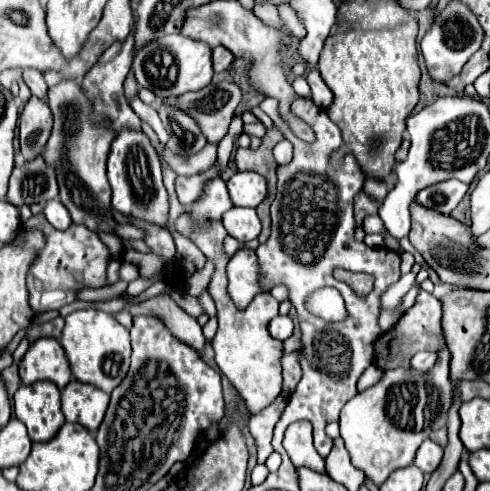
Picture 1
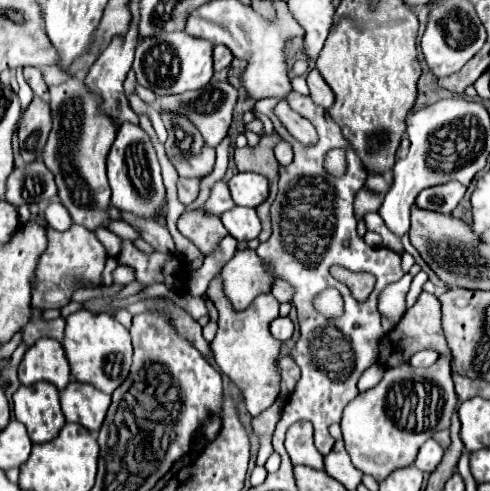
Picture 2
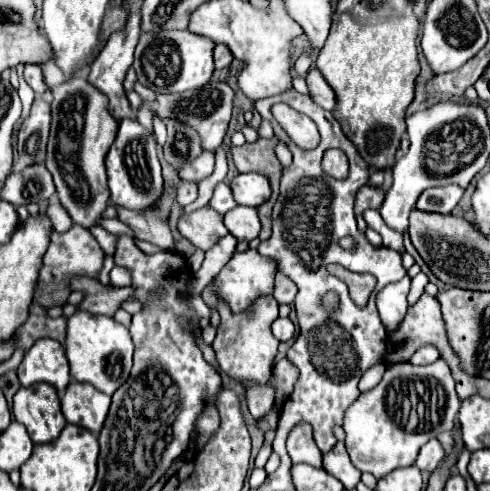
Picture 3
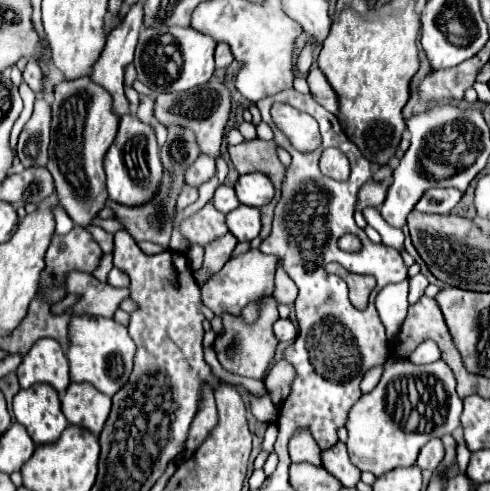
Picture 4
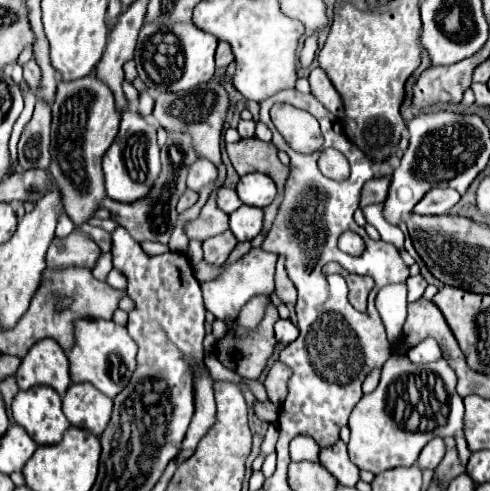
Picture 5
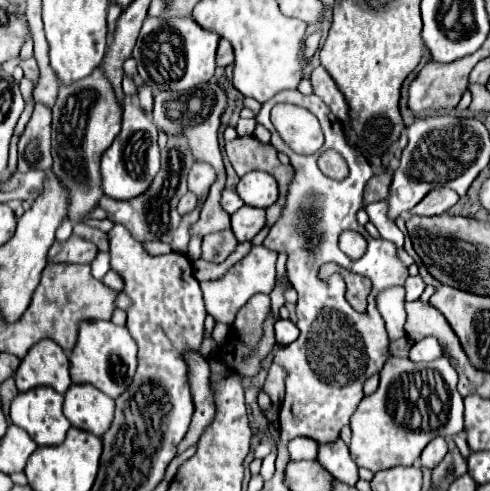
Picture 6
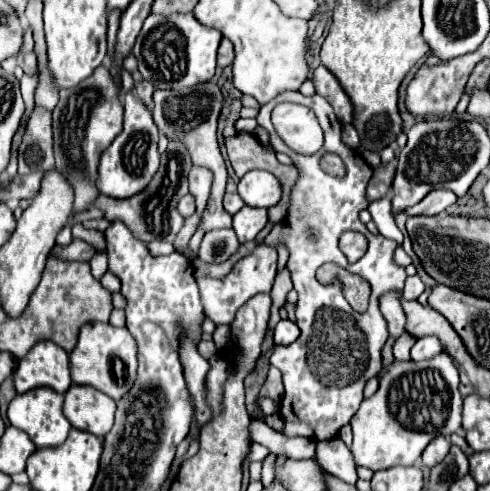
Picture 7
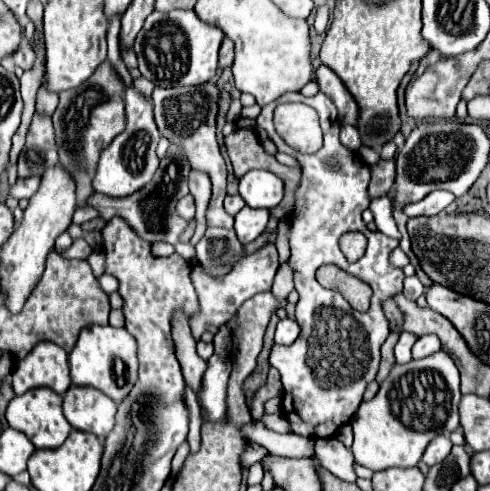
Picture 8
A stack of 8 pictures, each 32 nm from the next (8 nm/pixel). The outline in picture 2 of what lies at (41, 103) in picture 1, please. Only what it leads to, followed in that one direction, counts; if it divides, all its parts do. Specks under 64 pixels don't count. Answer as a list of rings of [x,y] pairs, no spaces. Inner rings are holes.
[[[34,96],[30,106],[22,112],[20,128],[18,128],[18,140],[20,140],[20,154],[24,162],[32,162],[42,158],[44,144],[48,140],[52,128],[52,116],[50,106],[42,98]]]

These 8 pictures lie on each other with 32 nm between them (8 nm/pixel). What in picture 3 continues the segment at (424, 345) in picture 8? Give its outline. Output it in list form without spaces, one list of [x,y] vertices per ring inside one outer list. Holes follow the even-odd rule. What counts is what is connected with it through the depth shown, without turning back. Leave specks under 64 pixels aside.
[[[424,346],[424,348],[420,348],[420,350],[410,358],[410,364],[414,364],[414,366],[426,366],[426,364],[436,362],[438,358],[440,358],[440,354],[436,352],[436,348]]]

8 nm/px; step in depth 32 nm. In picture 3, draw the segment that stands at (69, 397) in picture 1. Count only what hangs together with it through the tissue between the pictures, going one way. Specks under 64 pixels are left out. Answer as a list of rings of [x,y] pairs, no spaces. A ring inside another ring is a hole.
[[[70,382],[60,402],[66,420],[70,424],[88,428],[92,434],[100,432],[110,408],[108,394],[98,392],[96,388],[92,388],[92,384],[82,382]]]

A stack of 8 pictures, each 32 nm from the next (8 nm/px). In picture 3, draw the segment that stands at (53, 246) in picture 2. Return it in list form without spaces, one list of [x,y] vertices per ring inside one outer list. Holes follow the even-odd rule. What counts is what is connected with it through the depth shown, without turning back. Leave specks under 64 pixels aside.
[[[76,224],[64,234],[52,230],[50,246],[48,246],[48,250],[46,250],[46,254],[42,258],[42,268],[40,268],[38,282],[36,282],[34,302],[44,306],[44,308],[64,306],[68,296],[70,296],[70,280],[72,280],[72,276],[98,278],[98,272],[102,270],[104,256],[106,256],[104,250],[100,248],[100,244],[96,242],[96,238],[92,236],[90,230],[86,230],[82,226],[76,226]]]

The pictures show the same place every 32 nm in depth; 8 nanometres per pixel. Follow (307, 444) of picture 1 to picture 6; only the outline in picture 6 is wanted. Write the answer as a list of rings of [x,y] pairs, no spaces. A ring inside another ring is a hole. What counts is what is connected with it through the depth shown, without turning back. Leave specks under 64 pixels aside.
[[[304,436],[290,440],[288,450],[292,460],[316,460],[318,456],[318,444],[312,438],[304,438]]]

